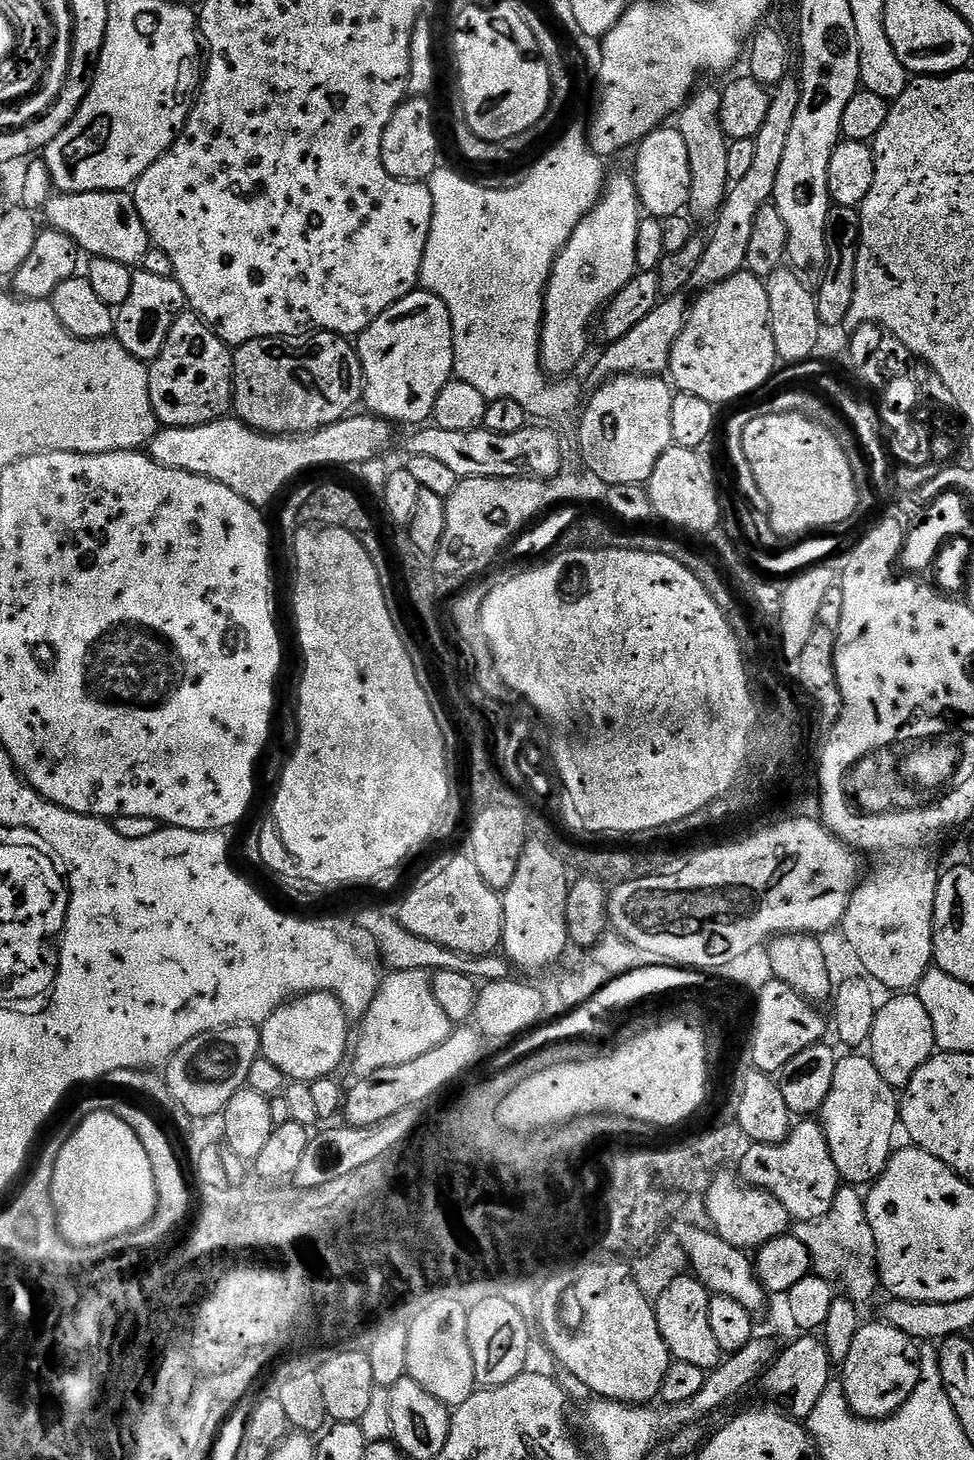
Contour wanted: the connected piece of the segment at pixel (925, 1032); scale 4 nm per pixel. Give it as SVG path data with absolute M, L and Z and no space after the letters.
M896 994L879 1005L874 1018L874 1030L870 1041L870 1055L878 1074L897 1090L908 1087L910 1078L918 1074L920 1067L937 1051L934 1038L934 1022L926 1014L926 1006L914 994Z

